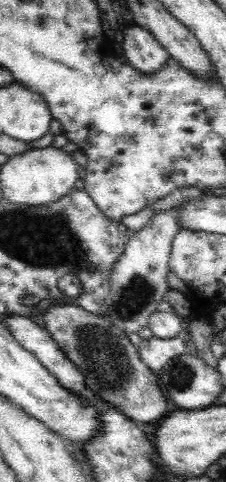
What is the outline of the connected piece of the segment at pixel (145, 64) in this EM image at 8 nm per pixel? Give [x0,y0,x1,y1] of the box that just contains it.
[121,22,169,73]

